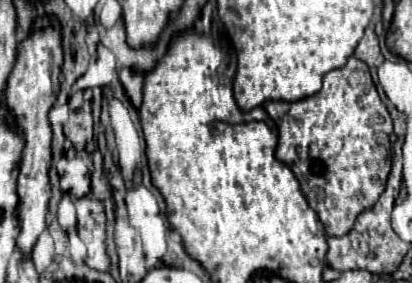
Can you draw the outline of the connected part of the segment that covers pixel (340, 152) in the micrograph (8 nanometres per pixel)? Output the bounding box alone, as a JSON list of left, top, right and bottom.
[264,58,392,236]

